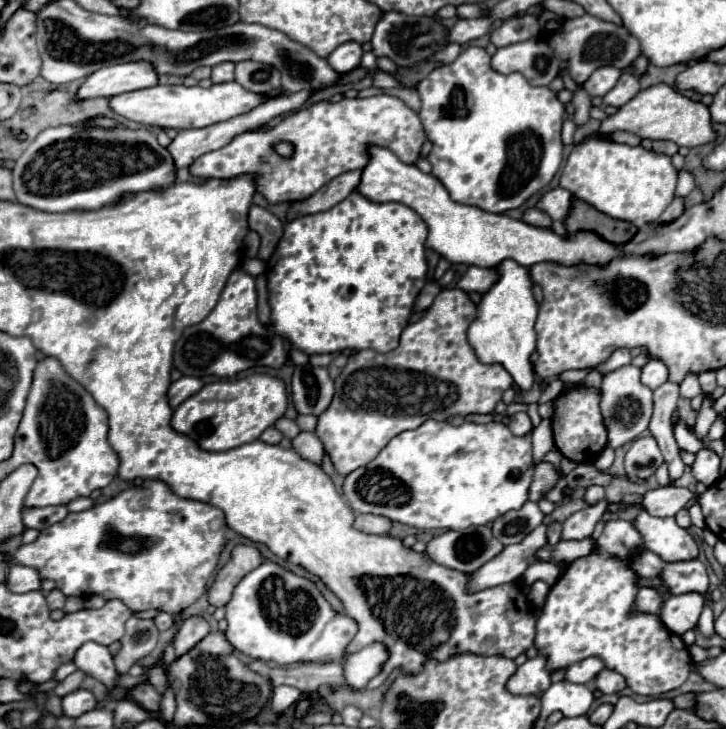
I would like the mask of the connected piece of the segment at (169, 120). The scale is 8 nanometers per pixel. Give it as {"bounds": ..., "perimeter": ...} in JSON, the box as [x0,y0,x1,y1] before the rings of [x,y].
{"bounds":[109,81,267,129],"perimeter":[[[229,81],[221,85],[213,85],[209,89],[203,89],[199,85],[185,87],[185,85],[153,85],[147,89],[137,89],[129,93],[121,93],[115,97],[109,97],[109,107],[135,123],[151,125],[151,127],[173,127],[173,129],[193,129],[193,127],[207,127],[213,123],[221,123],[227,119],[233,119],[237,115],[243,115],[257,107],[259,103],[267,101],[265,97],[251,93],[243,89],[239,83]]]}

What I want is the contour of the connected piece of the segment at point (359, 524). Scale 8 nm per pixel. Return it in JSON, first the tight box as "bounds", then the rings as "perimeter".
{"bounds":[355,513,391,535],"perimeter":[[[359,513],[355,515],[355,529],[363,533],[373,533],[373,535],[385,535],[391,529],[391,519],[381,517],[381,515],[371,515],[371,513]]]}

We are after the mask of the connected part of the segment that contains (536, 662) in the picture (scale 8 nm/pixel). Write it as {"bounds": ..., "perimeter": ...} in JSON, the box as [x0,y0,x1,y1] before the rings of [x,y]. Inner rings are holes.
{"bounds":[507,655,551,695],"perimeter":[[[543,655],[527,659],[507,683],[509,691],[515,695],[537,695],[549,689],[549,685],[551,671],[547,669],[547,657]]]}

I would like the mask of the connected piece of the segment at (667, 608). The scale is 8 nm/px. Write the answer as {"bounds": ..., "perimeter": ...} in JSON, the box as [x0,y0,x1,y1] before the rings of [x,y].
{"bounds":[661,593,705,635],"perimeter":[[[701,593],[671,595],[661,607],[661,619],[665,627],[677,635],[693,629],[705,607],[705,597]]]}

